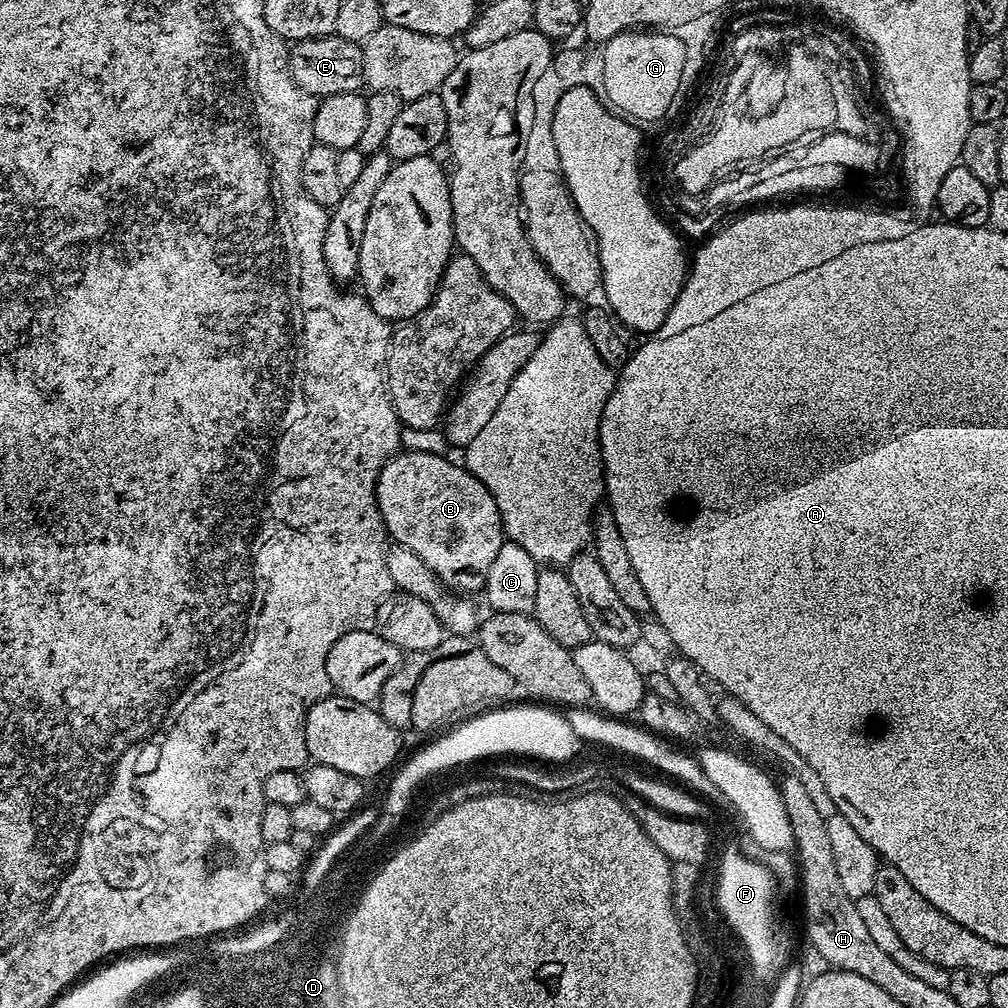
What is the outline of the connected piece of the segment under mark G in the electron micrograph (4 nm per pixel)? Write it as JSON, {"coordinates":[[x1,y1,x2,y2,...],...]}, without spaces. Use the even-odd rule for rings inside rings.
{"coordinates":[[619,36,611,41,603,58,607,76,606,96,611,105,624,106,638,118,661,121,683,64,683,48,676,39,657,36]]}

